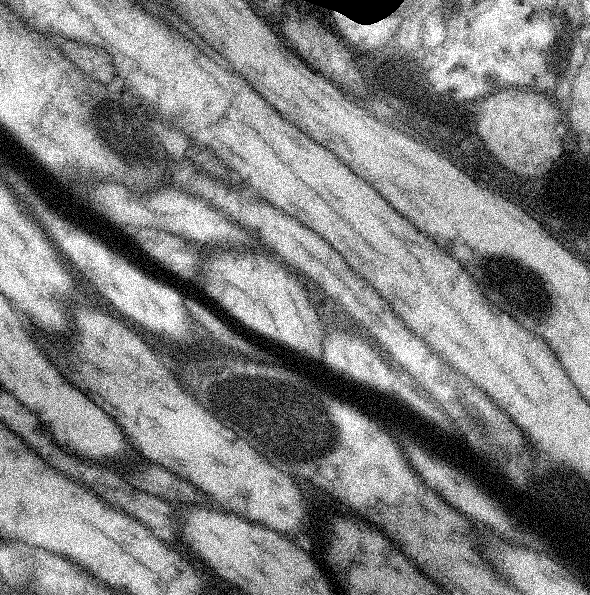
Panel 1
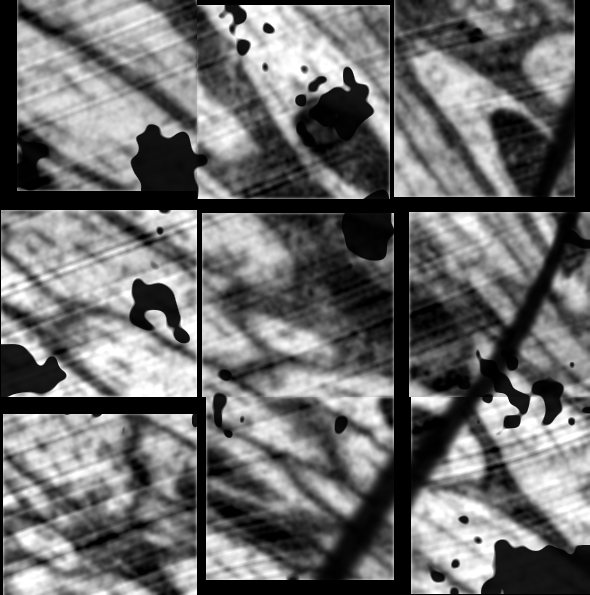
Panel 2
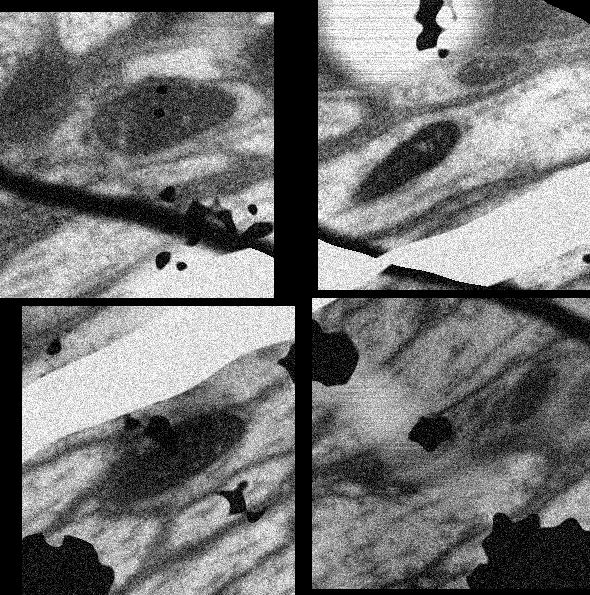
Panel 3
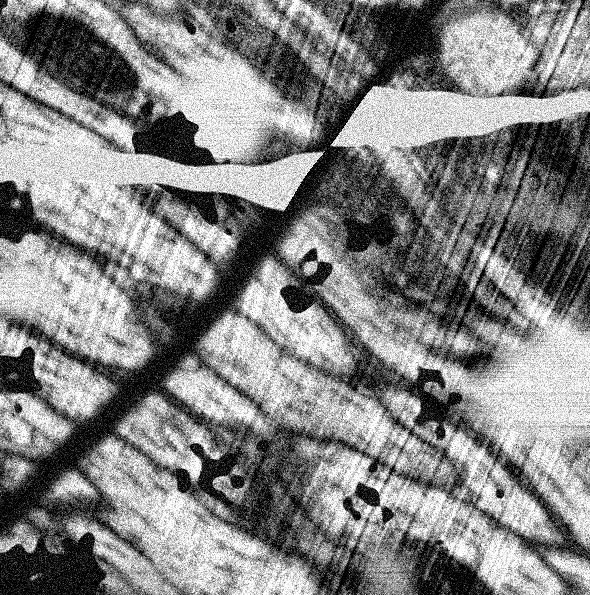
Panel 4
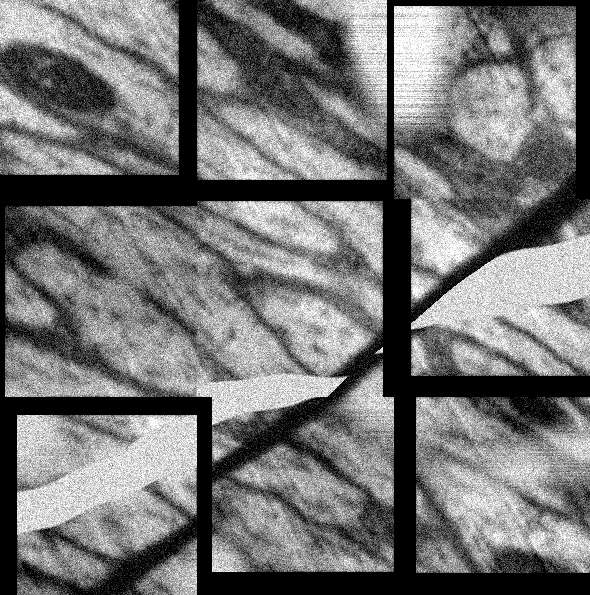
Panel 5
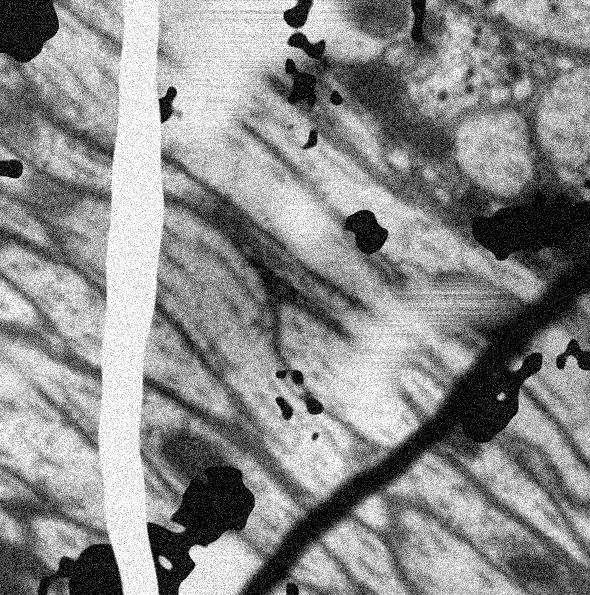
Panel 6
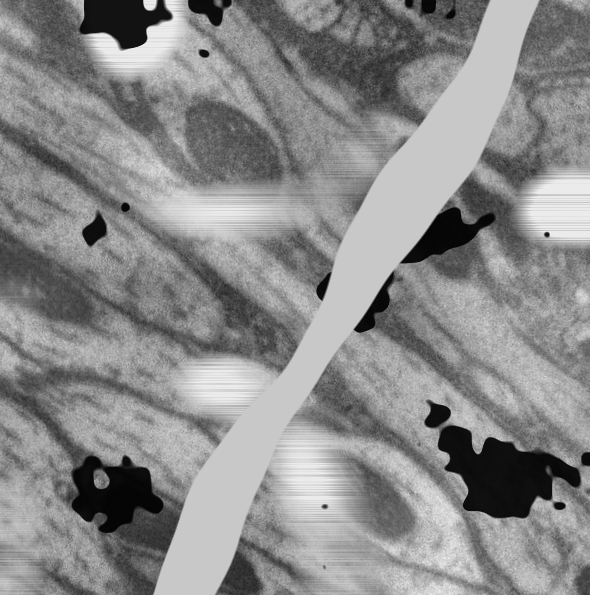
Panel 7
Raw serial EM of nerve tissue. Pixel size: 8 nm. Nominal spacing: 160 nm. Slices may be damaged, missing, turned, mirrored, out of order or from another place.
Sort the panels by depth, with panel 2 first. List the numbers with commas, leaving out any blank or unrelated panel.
2, 7, 3, 4, 5, 6, 1

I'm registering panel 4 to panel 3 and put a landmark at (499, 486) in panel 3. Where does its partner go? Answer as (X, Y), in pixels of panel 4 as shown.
(240, 592)

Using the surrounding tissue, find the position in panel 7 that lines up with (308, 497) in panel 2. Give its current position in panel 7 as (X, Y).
(248, 564)

